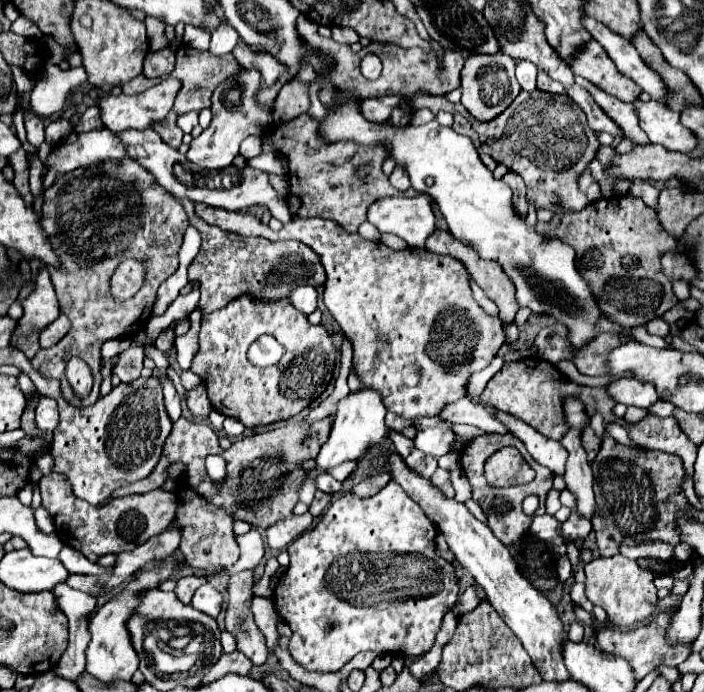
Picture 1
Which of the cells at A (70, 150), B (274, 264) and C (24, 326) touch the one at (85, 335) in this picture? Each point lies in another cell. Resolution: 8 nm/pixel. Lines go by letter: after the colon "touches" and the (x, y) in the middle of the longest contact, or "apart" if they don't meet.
A: touches (91, 165)
B: touches (184, 211)
C: touches (54, 289)

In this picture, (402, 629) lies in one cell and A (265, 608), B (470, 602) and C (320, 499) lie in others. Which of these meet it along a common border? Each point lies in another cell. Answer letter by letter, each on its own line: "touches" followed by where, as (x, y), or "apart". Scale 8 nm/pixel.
A: touches (275, 606)
B: touches (456, 602)
C: touches (324, 510)

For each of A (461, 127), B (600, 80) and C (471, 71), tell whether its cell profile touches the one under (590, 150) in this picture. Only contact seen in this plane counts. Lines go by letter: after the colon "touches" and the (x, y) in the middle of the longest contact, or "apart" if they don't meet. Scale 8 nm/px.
A: touches (471, 126)
B: apart
C: touches (490, 120)

